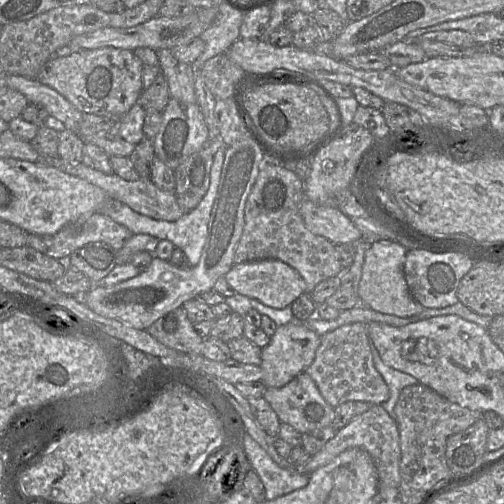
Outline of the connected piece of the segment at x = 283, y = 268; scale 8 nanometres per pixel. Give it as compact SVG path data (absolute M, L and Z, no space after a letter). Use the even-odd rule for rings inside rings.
M262 259L234 264L225 274L236 294L255 299L267 307L284 309L305 292L305 281L297 270L277 259Z

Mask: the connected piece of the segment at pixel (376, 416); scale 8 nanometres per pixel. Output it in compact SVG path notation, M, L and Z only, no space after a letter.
M372 405L370 409L353 418L346 426L337 431L319 452L311 456L301 469L297 470L310 475L316 469L327 465L339 454L351 448L362 449L371 456L378 473L379 488L399 488L401 481L399 431L395 420L381 405Z

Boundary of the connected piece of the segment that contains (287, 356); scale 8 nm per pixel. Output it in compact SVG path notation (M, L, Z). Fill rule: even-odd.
M292 320L288 324L277 327L269 344L261 352L262 382L266 388L281 388L297 375L305 372L314 361L320 343L321 336L299 321Z

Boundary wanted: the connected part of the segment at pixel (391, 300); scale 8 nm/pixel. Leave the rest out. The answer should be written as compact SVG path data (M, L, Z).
M377 241L365 253L362 276L358 285L358 297L370 309L408 318L418 315L424 308L409 292L403 267L408 249L398 241Z

